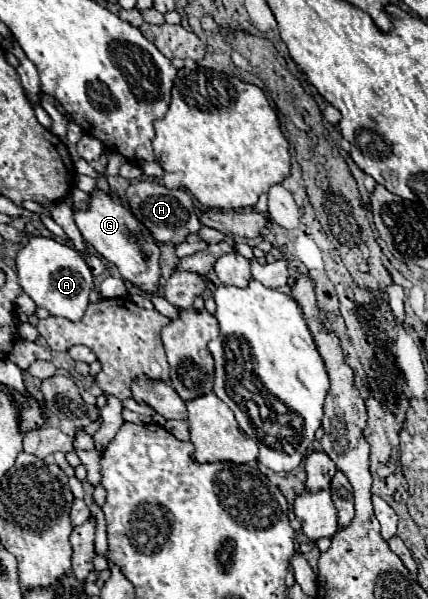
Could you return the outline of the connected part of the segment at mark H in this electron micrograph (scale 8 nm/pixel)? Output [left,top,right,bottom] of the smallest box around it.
[126,181,202,245]

